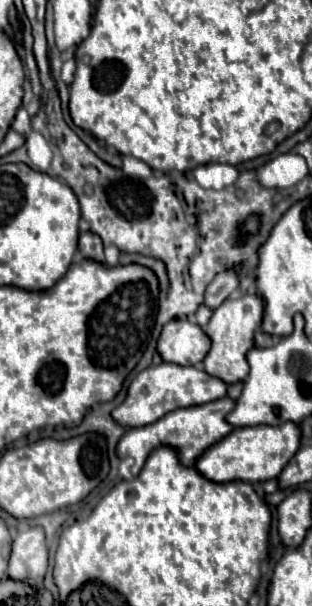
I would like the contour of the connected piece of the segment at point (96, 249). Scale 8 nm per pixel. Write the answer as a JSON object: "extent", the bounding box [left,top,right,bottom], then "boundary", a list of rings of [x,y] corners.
{"extent":[78,233,104,263],"boundary":[[[82,233],[80,235],[80,243],[78,243],[78,251],[84,259],[96,261],[96,263],[104,263],[104,247],[102,247],[102,239],[94,233]]]}

